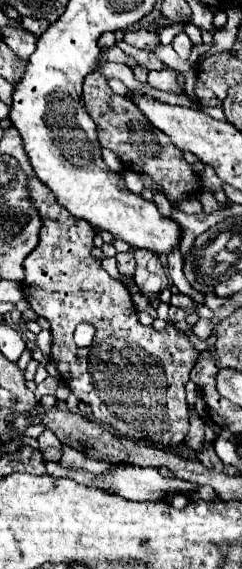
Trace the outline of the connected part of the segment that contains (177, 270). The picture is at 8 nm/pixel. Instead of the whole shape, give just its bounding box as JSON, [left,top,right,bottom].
[167,248,204,305]

